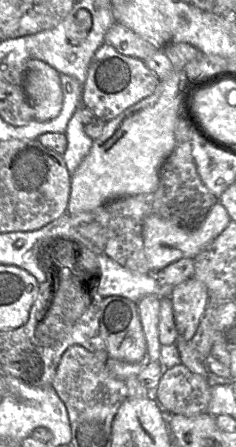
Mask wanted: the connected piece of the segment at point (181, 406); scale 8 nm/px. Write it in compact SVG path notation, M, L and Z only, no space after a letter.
M183 364L164 369L161 380L151 393L162 409L173 415L193 417L206 413L212 397L206 378L192 373Z

